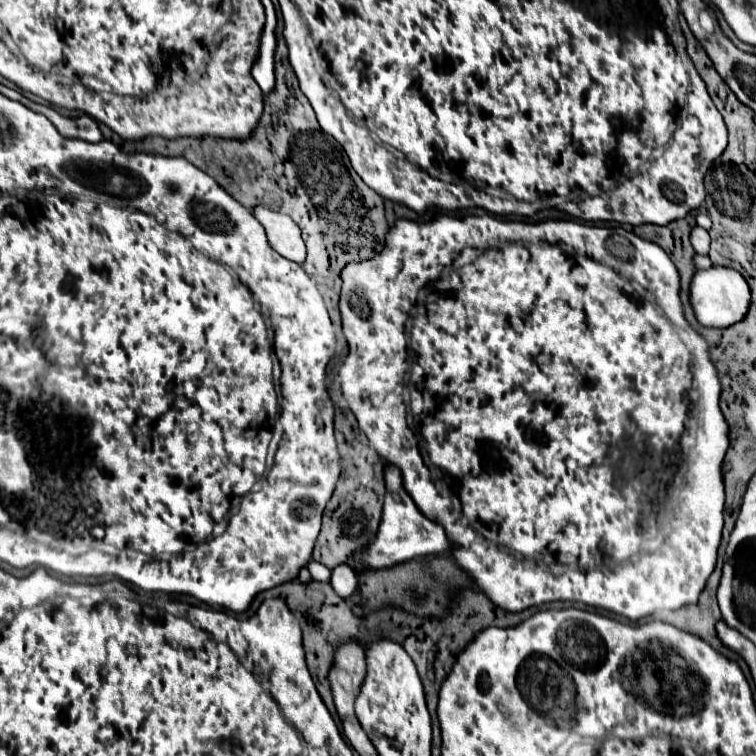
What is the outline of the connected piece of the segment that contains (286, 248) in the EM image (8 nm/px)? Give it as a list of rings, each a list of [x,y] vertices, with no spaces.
[[[257,207],[257,211],[253,211],[255,219],[265,227],[269,243],[273,245],[273,249],[283,255],[285,259],[303,265],[305,261],[305,243],[301,239],[301,231],[295,225],[295,221],[287,215],[275,213],[267,207]]]

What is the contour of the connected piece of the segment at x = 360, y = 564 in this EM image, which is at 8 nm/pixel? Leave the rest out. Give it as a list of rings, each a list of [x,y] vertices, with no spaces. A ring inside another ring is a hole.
[[[385,469],[385,481],[387,481],[387,495],[383,505],[383,517],[381,517],[381,529],[375,537],[375,541],[361,553],[351,555],[351,567],[357,573],[365,573],[369,569],[387,569],[393,565],[399,565],[403,561],[409,561],[419,555],[431,555],[431,553],[449,553],[451,545],[445,535],[445,529],[437,525],[435,521],[429,521],[413,503],[413,499],[405,493],[401,485],[401,475],[397,469]]]

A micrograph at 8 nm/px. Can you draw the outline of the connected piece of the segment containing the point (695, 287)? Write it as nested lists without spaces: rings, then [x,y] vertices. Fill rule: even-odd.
[[[711,267],[711,269],[697,269],[691,281],[691,305],[701,325],[705,327],[729,327],[741,321],[751,303],[749,285],[743,275],[731,267]]]

